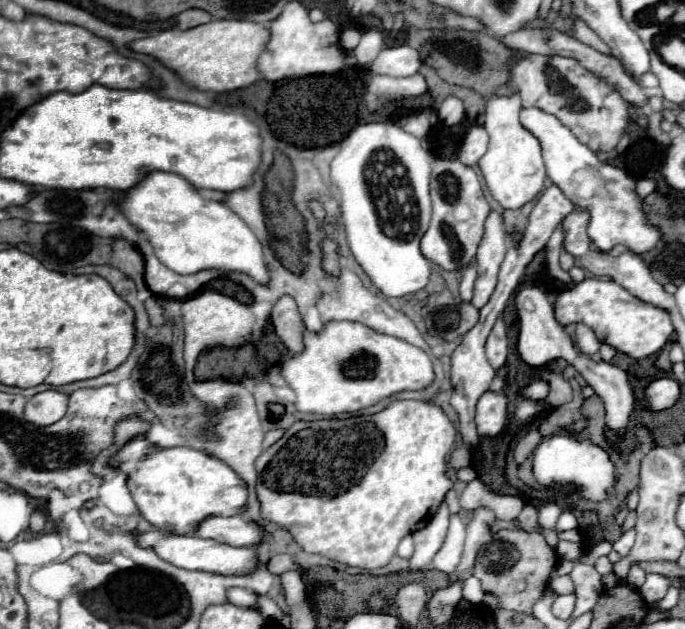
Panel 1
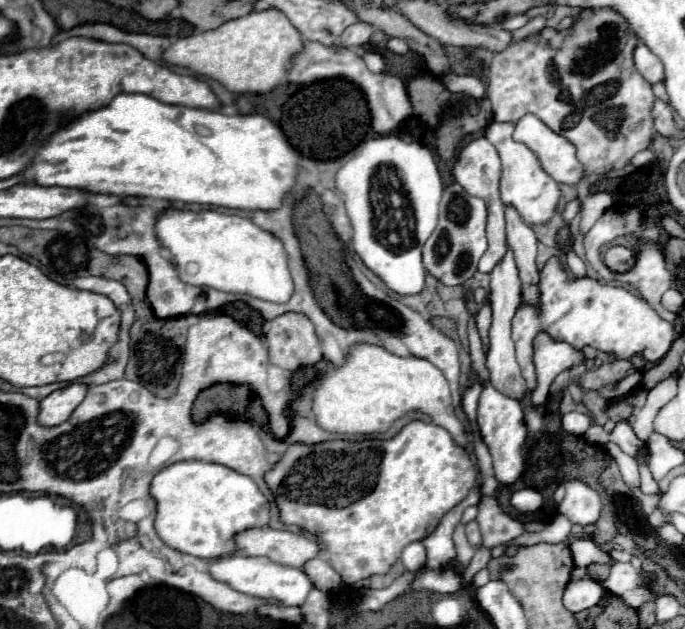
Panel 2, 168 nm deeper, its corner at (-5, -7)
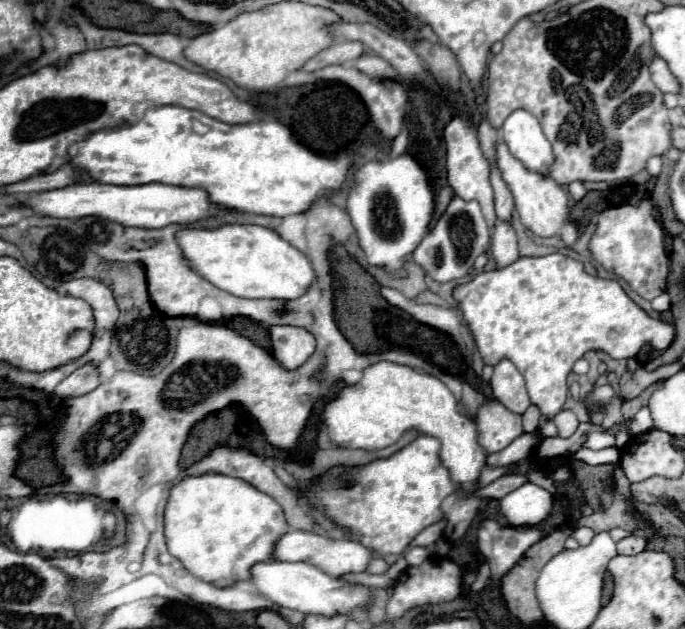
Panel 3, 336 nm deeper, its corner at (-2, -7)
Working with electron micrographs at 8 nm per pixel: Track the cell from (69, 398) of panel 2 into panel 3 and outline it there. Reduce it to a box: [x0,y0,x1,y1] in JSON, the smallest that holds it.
[53,362,99,398]

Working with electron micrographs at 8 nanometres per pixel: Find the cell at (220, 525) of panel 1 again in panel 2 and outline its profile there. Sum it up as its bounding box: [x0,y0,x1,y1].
[234,526,320,568]

